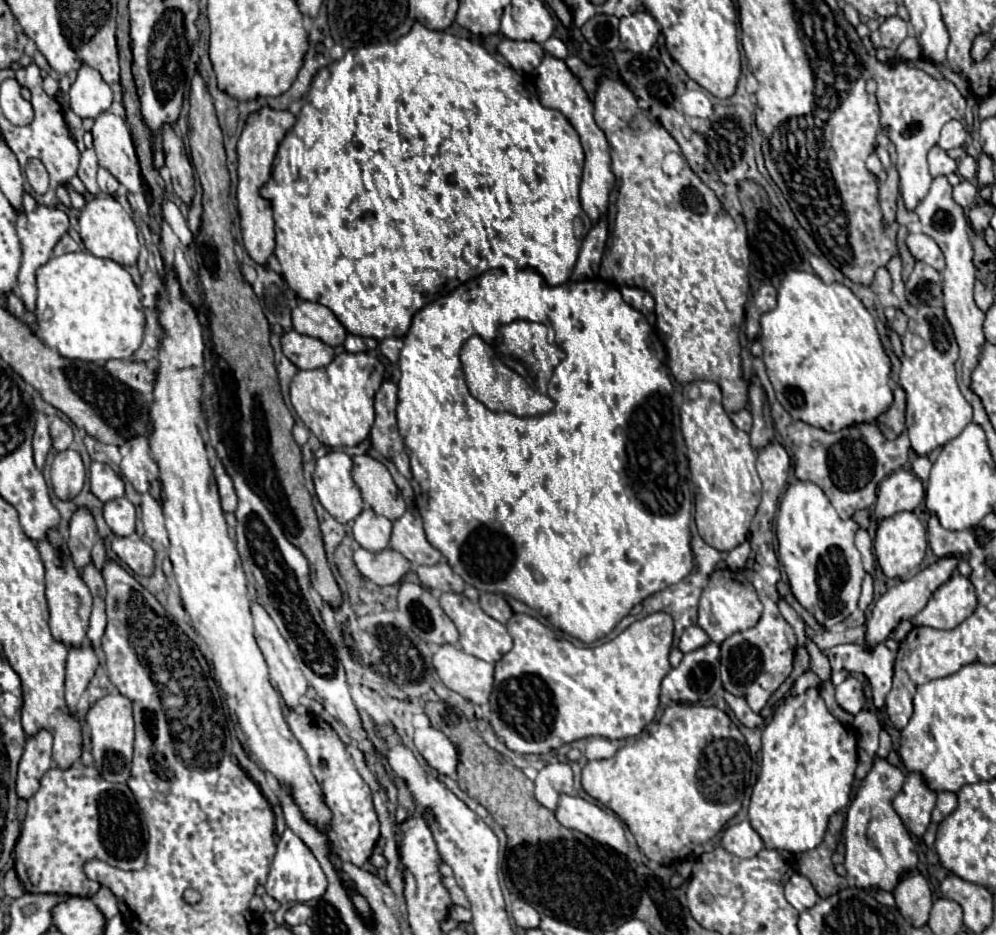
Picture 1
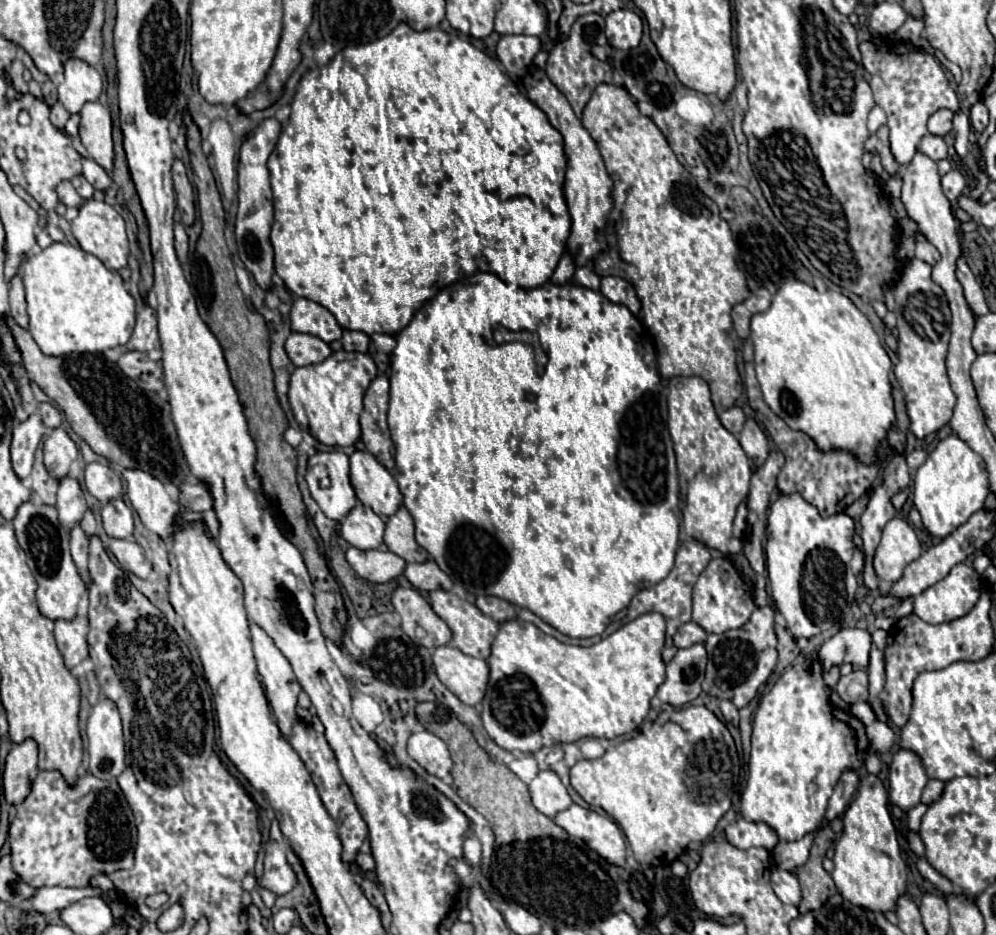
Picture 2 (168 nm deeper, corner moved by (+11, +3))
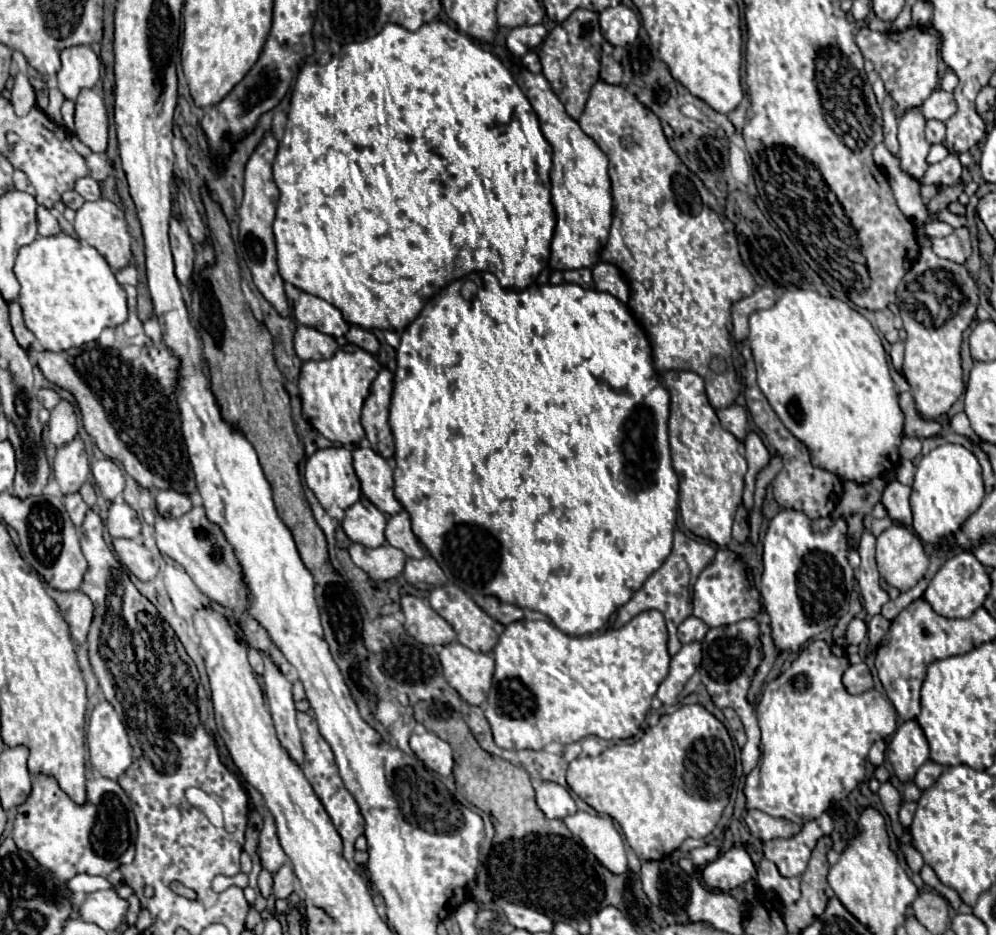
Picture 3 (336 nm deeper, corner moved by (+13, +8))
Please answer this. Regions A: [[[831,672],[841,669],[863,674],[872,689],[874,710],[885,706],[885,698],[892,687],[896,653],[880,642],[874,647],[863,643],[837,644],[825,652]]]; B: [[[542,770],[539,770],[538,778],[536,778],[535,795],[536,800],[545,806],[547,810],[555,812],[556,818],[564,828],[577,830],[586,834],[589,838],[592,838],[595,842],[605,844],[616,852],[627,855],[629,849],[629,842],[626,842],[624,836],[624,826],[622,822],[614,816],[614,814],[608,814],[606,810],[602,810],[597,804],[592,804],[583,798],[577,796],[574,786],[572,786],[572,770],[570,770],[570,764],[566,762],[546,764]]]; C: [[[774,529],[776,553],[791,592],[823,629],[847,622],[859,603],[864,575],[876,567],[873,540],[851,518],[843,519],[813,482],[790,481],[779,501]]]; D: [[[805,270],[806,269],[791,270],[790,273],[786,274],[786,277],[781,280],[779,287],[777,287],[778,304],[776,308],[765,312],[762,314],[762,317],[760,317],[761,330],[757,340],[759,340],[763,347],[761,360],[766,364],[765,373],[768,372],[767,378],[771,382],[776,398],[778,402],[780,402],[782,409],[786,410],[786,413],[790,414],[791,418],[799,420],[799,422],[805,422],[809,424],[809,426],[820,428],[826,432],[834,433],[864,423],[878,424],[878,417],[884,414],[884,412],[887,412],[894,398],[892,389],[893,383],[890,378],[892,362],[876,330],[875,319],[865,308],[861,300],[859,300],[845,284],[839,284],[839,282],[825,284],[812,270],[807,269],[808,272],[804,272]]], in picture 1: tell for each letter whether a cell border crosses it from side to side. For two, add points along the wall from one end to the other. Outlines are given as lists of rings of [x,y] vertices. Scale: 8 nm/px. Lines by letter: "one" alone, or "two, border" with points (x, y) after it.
A: one
B: two, border (576, 796), (563, 793), (558, 799), (555, 811)
C: two, border (860, 526), (854, 534), (854, 544), (859, 551), (862, 566), (866, 573)
D: one

